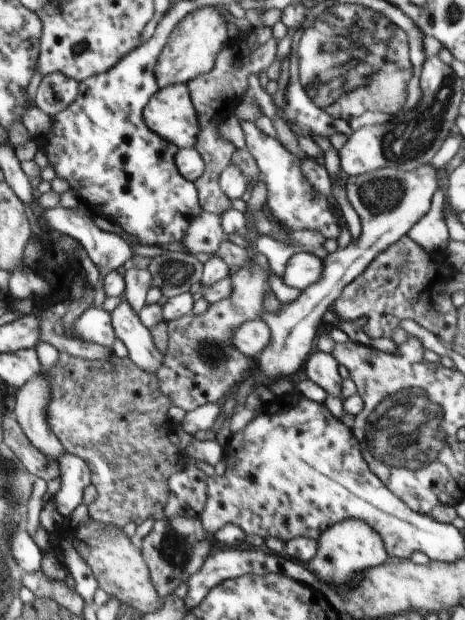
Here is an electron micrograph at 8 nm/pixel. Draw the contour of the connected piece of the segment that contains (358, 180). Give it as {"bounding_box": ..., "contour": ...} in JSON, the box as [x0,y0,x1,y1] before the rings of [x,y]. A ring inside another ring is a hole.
{"bounding_box":[256,164,438,382],"contour":[[[430,164],[420,165],[413,170],[380,168],[372,173],[349,176],[346,179],[346,197],[361,221],[360,237],[324,257],[322,277],[314,285],[303,289],[296,301],[281,303],[276,314],[263,310],[260,319],[269,325],[271,338],[260,358],[256,359],[256,365],[267,379],[275,382],[278,379],[288,379],[288,376],[302,367],[314,347],[322,317],[330,310],[330,305],[342,295],[346,285],[350,285],[368,269],[375,257],[384,253],[403,235],[407,235],[410,228],[430,211],[431,201],[438,187],[438,173]]]}

